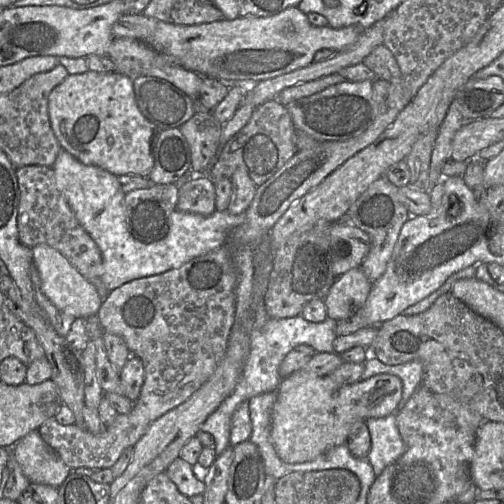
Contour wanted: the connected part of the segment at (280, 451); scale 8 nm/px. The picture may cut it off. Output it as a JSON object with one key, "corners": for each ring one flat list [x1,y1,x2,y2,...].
{"corners":[[298,370,281,379,276,390,276,401,271,414,270,435,279,458,286,463,304,463,325,454,331,448,347,442,352,427,360,421,382,418,396,413,402,399,402,381,391,374,379,374,354,384,339,385,329,376,315,376]]}

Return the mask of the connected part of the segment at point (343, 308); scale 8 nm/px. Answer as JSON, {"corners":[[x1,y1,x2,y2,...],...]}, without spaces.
{"corners":[[361,266,337,277,324,298,327,317,339,322,361,310,368,298,371,283]]}

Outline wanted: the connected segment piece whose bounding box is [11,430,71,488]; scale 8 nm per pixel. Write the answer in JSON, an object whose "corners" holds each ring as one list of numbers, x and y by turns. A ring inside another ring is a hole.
{"corners":[[39,430,27,434,11,450,30,483,59,488,71,473,57,452,42,439]]}

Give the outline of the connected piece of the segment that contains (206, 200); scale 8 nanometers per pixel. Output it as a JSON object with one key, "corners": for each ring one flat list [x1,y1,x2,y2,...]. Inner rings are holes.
{"corners":[[196,175,179,187,177,211,208,216,216,211,215,183,208,175]]}

